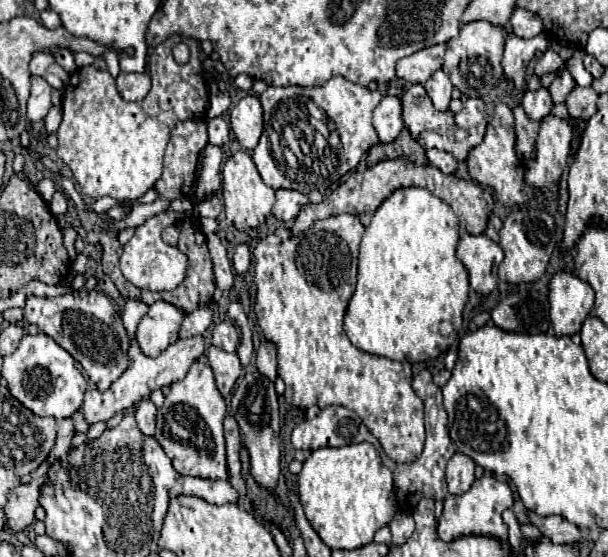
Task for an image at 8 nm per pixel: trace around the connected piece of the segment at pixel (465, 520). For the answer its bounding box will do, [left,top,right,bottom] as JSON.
[438,475,512,541]

